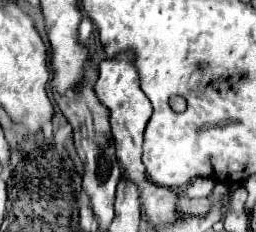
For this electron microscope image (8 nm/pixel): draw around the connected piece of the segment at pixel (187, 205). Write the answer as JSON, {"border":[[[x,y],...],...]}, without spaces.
{"border":[[[181,197],[179,199],[179,211],[185,215],[203,215],[209,211],[209,197],[203,199],[189,199],[189,197]]]}

